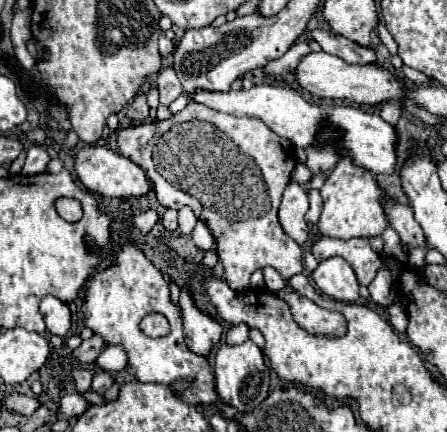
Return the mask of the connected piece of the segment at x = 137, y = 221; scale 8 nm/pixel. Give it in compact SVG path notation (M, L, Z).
M149 208L147 212L131 214L131 222L133 222L143 234L147 234L147 232L157 224L157 220L159 220L159 214L157 214L157 210L153 210L153 208Z

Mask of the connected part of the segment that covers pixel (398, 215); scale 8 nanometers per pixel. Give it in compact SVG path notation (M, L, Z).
M391 198L385 200L385 212L389 216L389 224L397 230L397 234L401 236L401 240L409 246L409 248L417 248L417 246L425 246L425 234L419 228L417 220L413 218L413 212L409 206L403 206Z

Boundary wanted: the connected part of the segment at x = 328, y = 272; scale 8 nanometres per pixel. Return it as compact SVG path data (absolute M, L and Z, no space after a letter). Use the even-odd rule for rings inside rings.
M327 258L319 262L317 270L311 274L319 290L341 302L355 302L359 298L357 276L343 258Z

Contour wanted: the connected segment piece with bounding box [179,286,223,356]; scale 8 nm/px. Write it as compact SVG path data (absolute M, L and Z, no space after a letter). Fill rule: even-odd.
M189 286L181 288L179 304L183 310L183 330L189 350L207 356L209 350L221 340L223 326L215 318L205 314L201 308L197 308Z

